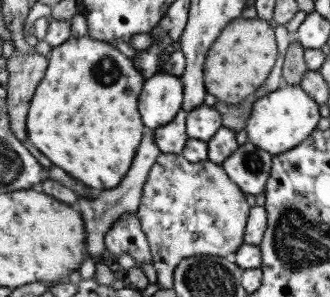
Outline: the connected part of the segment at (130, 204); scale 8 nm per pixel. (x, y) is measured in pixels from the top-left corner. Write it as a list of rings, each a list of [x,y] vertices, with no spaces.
[[[147,129],[145,138],[137,151],[137,157],[135,157],[135,161],[133,161],[133,167],[131,167],[131,170],[127,173],[127,176],[123,179],[121,185],[115,189],[100,191],[97,198],[83,199],[83,201],[81,201],[79,209],[83,211],[83,219],[87,219],[88,239],[86,241],[86,251],[88,252],[89,257],[92,257],[95,260],[106,258],[107,252],[105,251],[105,237],[110,232],[110,229],[115,225],[117,219],[123,216],[123,214],[127,214],[129,212],[137,213],[139,211],[146,182],[148,181],[150,172],[155,166],[157,158],[161,154],[162,152],[154,141],[154,131]]]

